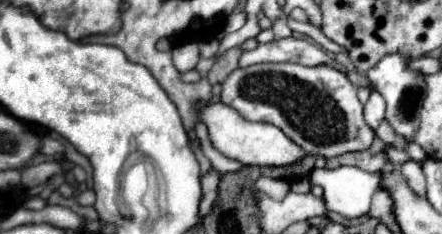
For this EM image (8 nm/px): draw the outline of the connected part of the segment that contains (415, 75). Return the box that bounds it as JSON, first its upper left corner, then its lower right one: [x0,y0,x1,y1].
[367,53,425,139]

